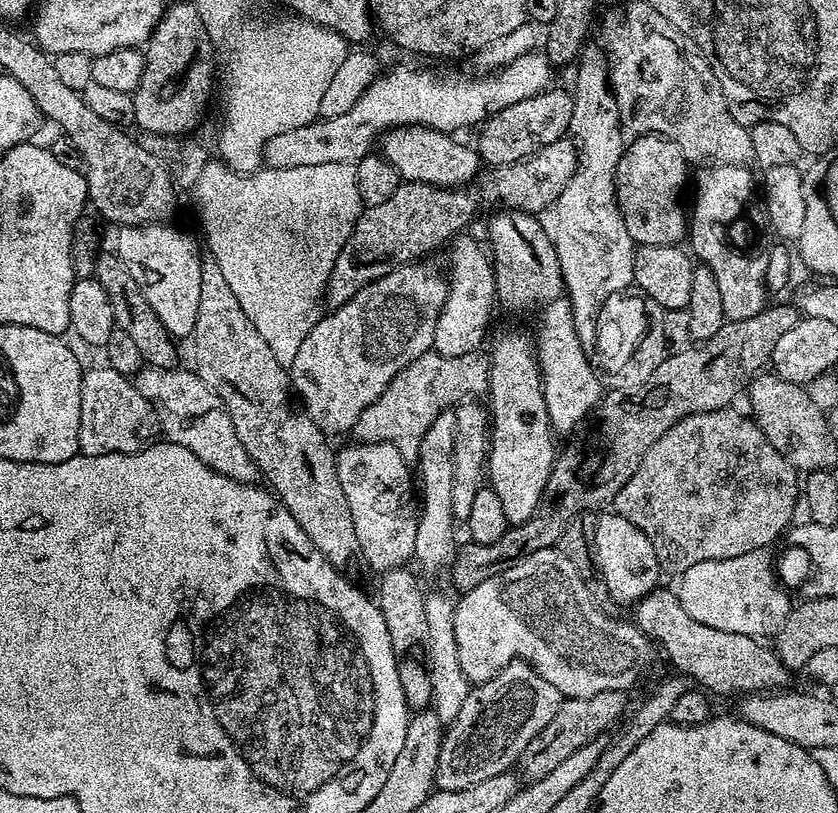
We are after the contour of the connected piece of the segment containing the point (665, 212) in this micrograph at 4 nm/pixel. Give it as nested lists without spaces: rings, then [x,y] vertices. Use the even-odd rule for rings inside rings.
[[[640,134],[633,140],[636,141],[625,147],[622,158],[616,163],[616,204],[620,207],[622,222],[626,222],[633,245],[679,245],[690,223],[685,205],[684,208],[680,205],[689,161],[674,142],[662,135]]]

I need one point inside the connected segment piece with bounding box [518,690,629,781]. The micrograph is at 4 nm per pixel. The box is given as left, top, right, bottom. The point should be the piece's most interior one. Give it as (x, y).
(577, 722)

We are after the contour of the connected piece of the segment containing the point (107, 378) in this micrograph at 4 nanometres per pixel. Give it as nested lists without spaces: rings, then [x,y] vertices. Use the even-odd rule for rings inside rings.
[[[107,366],[88,368],[82,378],[82,410],[78,426],[80,452],[85,456],[141,452],[161,435],[151,400],[138,394],[135,383]]]

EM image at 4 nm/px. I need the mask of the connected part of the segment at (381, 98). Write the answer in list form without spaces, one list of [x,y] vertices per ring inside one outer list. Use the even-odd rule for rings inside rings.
[[[533,50],[518,57],[514,62],[503,65],[499,70],[493,71],[488,76],[435,76],[432,72],[427,72],[424,68],[411,68],[408,64],[396,64],[388,73],[377,75],[375,82],[364,91],[362,98],[358,98],[358,102],[354,106],[350,106],[350,110],[343,112],[341,116],[330,116],[327,118],[317,118],[312,123],[306,126],[300,126],[298,130],[288,130],[286,134],[278,134],[278,138],[270,138],[268,143],[264,145],[263,163],[269,168],[293,168],[294,166],[322,166],[326,162],[342,162],[343,164],[356,164],[357,161],[363,159],[373,151],[374,145],[379,141],[380,137],[388,131],[389,128],[397,128],[398,126],[406,126],[407,124],[425,124],[427,128],[433,128],[439,132],[449,134],[459,133],[459,128],[468,128],[479,126],[488,119],[489,115],[494,112],[501,112],[506,106],[514,106],[514,102],[522,102],[522,98],[530,98],[536,96],[540,92],[547,92],[550,85],[553,83],[552,72],[553,65],[549,64],[548,57],[541,54],[539,51]]]

